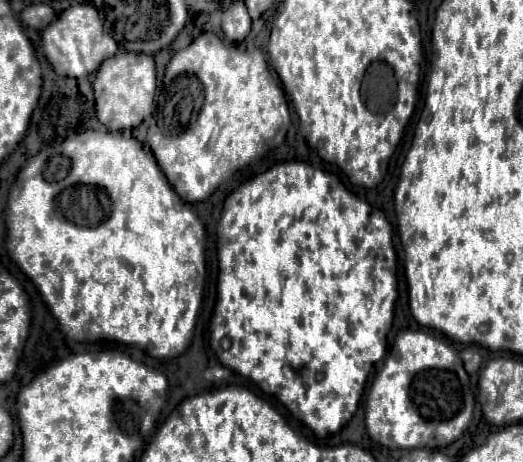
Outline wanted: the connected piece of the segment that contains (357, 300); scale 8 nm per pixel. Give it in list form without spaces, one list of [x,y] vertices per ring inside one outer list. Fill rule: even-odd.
[[[290,161],[276,164],[270,170],[249,179],[226,198],[222,218],[216,230],[220,274],[218,300],[210,320],[210,346],[226,368],[250,378],[266,394],[276,396],[292,412],[292,416],[310,426],[318,438],[336,434],[354,416],[368,374],[373,372],[376,362],[387,354],[387,334],[392,328],[394,302],[398,296],[394,262],[396,254],[392,245],[391,225],[381,210],[373,208],[367,201],[348,192],[342,186],[344,184],[334,174],[314,168],[306,162]]]

